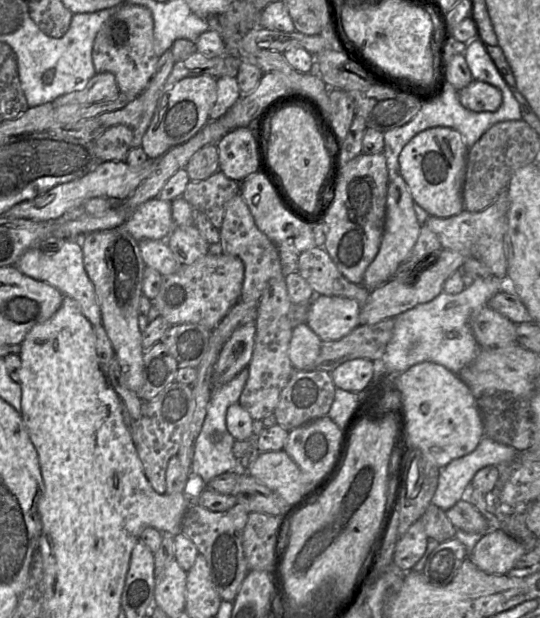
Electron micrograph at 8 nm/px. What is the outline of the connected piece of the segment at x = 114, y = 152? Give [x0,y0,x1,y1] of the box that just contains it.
[95,125,134,162]

